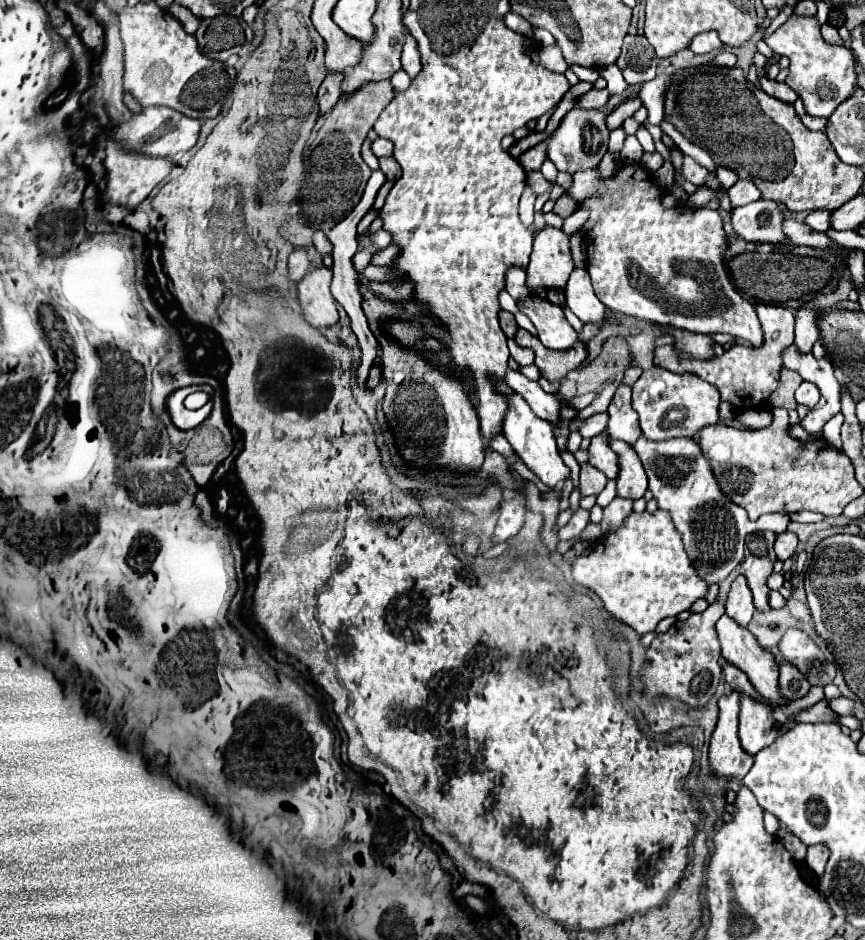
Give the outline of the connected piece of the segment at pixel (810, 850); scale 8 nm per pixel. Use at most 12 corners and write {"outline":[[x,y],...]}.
{"outline":[[827,845],[807,847],[805,863],[823,875],[829,849]]}

